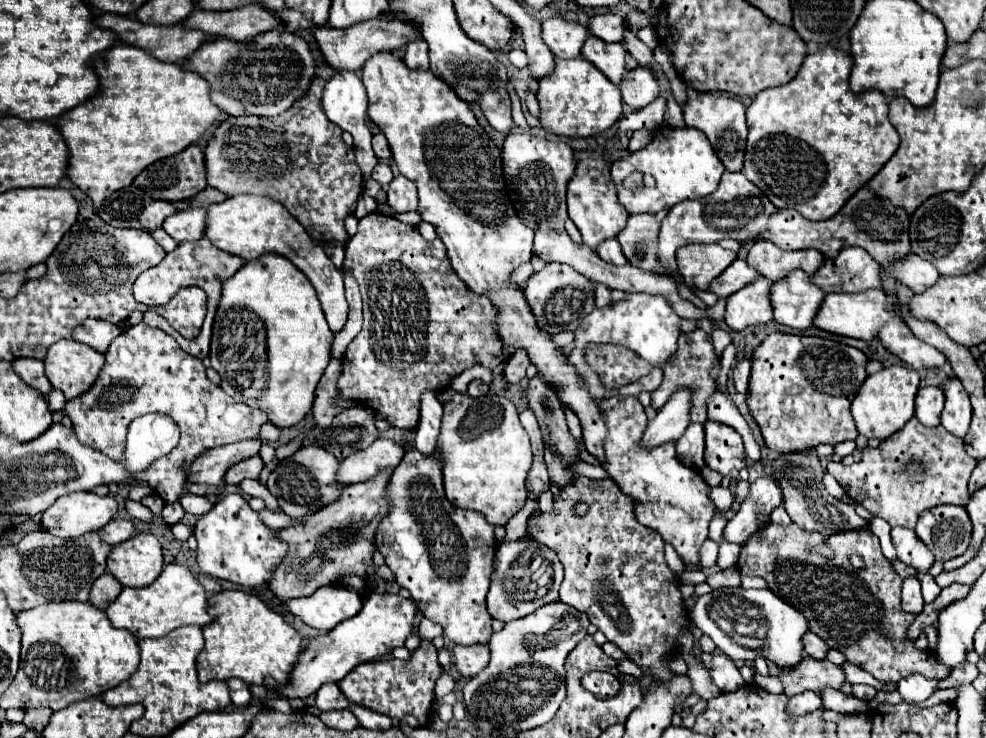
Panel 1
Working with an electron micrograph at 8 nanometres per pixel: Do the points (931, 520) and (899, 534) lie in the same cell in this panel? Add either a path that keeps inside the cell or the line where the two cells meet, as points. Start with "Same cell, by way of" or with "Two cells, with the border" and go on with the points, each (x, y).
Two cells, with the border (915, 530), (916, 535), (923, 541), (923, 544), (926, 545), (926, 547), (930, 549), (930, 551), (934, 554), (935, 560)

